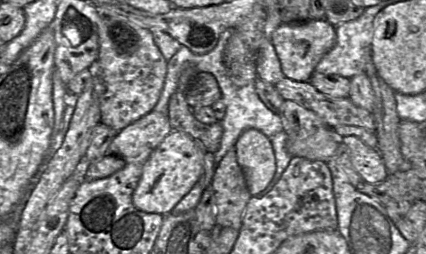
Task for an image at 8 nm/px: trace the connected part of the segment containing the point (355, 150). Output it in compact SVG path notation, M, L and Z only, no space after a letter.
M355 136L342 137L349 149L351 164L361 178L370 184L378 184L388 177L383 160L377 151Z

